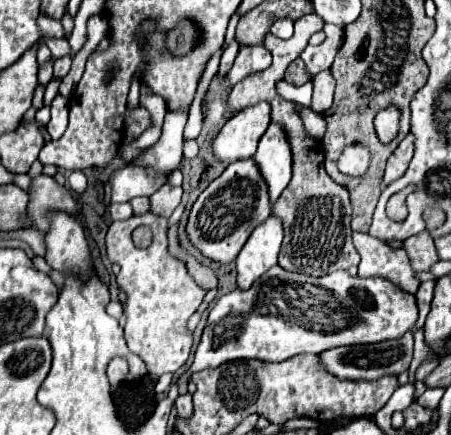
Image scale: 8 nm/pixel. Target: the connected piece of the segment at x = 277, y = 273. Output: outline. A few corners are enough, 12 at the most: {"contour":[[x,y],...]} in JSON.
{"contour":[[271,267],[209,313],[191,371],[397,339],[383,277]]}

